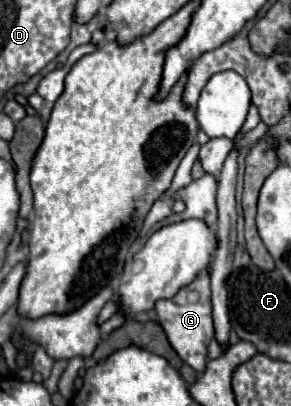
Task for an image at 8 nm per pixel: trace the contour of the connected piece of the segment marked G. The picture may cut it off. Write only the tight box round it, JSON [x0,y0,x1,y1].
[156,272,214,372]

